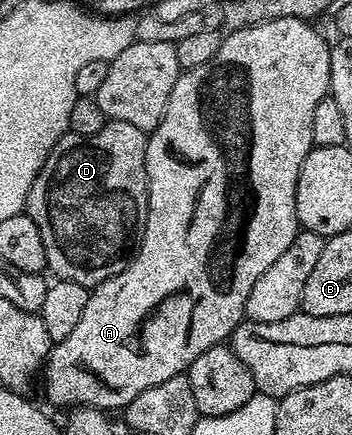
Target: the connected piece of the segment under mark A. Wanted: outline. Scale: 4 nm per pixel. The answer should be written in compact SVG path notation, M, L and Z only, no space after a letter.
M294 17L275 19L271 23L263 23L255 27L232 30L222 40L219 51L215 51L215 59L211 63L203 63L203 67L186 69L171 91L171 99L167 99L167 111L159 123L148 134L145 142L145 166L149 180L149 210L145 234L141 236L141 244L129 266L119 275L107 279L103 283L92 286L87 307L83 307L83 315L71 335L56 342L50 348L49 358L43 366L45 377L45 393L53 405L69 405L80 407L90 405L92 409L102 411L124 410L125 406L135 399L135 395L143 395L147 387L155 387L155 383L163 383L172 377L180 377L203 355L203 351L211 351L211 347L225 345L232 338L234 331L242 321L246 320L245 304L247 295L251 295L251 287L255 287L259 275L291 247L295 235L299 232L297 212L295 211L295 187L299 183L299 171L303 171L303 159L315 147L311 139L311 119L315 115L315 107L329 93L331 79L331 45L325 42L313 30L308 21L300 21Z

